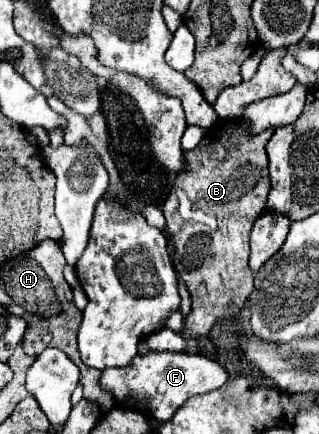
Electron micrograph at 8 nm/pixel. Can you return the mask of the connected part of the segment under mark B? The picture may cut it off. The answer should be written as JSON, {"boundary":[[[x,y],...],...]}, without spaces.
{"boundary":[[[239,119],[229,121],[225,125],[225,133],[217,133],[217,125],[211,127],[195,149],[185,151],[187,169],[175,179],[175,185],[163,205],[163,215],[167,221],[165,237],[175,243],[173,267],[191,295],[191,311],[185,317],[181,331],[181,337],[187,343],[187,353],[191,355],[201,353],[197,347],[199,341],[209,337],[209,331],[217,321],[235,319],[251,295],[253,271],[249,269],[249,233],[255,219],[263,213],[263,201],[267,199],[267,189],[271,189],[271,183],[267,181],[265,153],[265,145],[271,135],[273,129],[267,129],[267,133],[261,133],[259,137],[247,137],[247,133],[243,133],[243,125],[239,125]]]}

